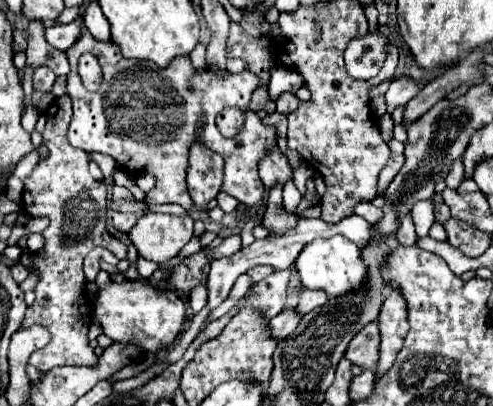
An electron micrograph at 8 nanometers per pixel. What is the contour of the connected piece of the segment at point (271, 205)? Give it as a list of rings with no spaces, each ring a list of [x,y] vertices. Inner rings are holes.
[[[275,186],[269,190],[269,198],[267,198],[267,208],[265,208],[265,216],[261,220],[261,226],[269,230],[269,236],[283,236],[285,232],[289,232],[291,228],[295,228],[297,224],[297,214],[289,212],[283,206],[283,198],[281,198],[281,186]]]

